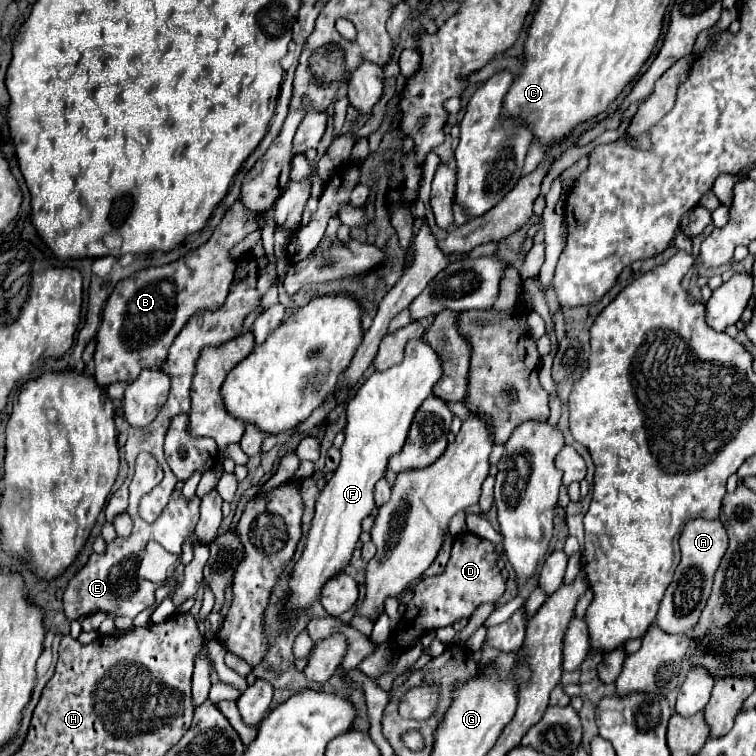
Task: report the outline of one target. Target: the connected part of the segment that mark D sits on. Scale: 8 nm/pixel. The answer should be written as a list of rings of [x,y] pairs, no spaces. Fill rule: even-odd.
[[[471,532],[459,534],[453,542],[451,558],[447,562],[445,572],[431,578],[423,578],[413,586],[413,598],[407,602],[405,614],[393,630],[395,650],[405,652],[423,634],[441,626],[449,626],[459,618],[469,618],[483,602],[497,602],[505,592],[505,578],[501,576],[497,560],[499,552],[489,540],[483,540]]]

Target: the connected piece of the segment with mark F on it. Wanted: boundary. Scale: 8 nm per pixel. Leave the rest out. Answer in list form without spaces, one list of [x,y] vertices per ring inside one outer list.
[[[415,340],[407,344],[405,350],[405,358],[399,366],[391,366],[383,372],[373,372],[365,384],[355,392],[355,396],[347,402],[345,414],[347,414],[347,426],[345,426],[345,442],[341,446],[341,464],[335,470],[333,478],[325,484],[325,488],[321,490],[321,494],[317,496],[315,502],[315,516],[305,540],[305,550],[301,554],[301,558],[295,562],[287,586],[289,592],[285,596],[285,608],[283,608],[283,618],[287,622],[287,628],[295,624],[295,620],[315,604],[315,600],[321,598],[321,590],[325,588],[325,584],[335,578],[337,574],[343,572],[343,568],[349,564],[355,544],[359,542],[361,536],[361,522],[377,508],[375,506],[375,498],[373,498],[373,490],[379,478],[385,476],[387,470],[387,462],[389,456],[393,456],[395,452],[399,452],[405,444],[409,426],[413,422],[413,416],[417,412],[417,408],[423,404],[423,400],[427,396],[433,394],[433,386],[435,382],[441,378],[443,370],[441,370],[441,362],[437,358],[437,352],[425,344],[423,340]]]

